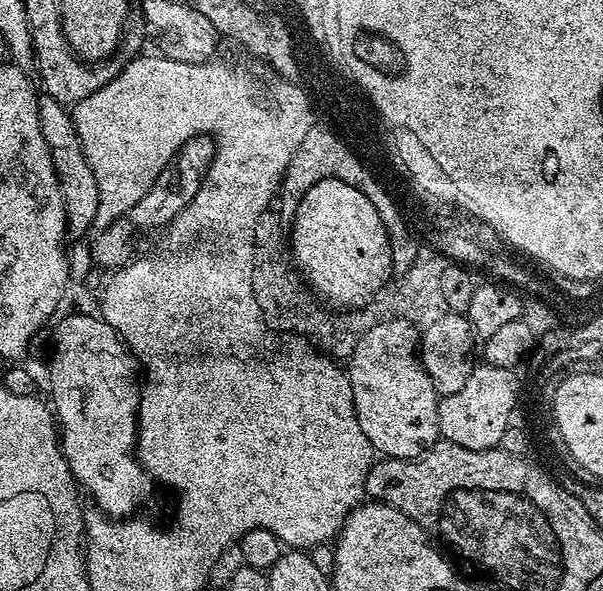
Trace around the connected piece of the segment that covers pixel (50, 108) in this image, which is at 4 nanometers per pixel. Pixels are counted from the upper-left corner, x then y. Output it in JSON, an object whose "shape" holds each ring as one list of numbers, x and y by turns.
{"shape":[[47,95,40,97,38,103,38,119,42,127,42,139,46,139,46,147,50,151,50,159,54,163,56,178,62,191,63,205,66,210,67,232,72,236,82,236,96,222,98,209,98,185,94,179,94,171,82,151,82,139,78,139,78,131,74,127,71,112,54,98]]}

